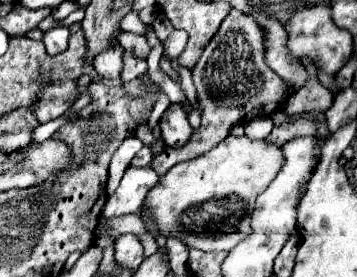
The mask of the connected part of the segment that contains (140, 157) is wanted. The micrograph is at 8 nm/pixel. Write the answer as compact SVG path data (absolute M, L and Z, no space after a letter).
M143 146L139 152L137 152L137 156L133 158L133 166L149 166L151 164L151 160L153 160L153 156L155 156L155 152L153 152L153 148L151 146Z

